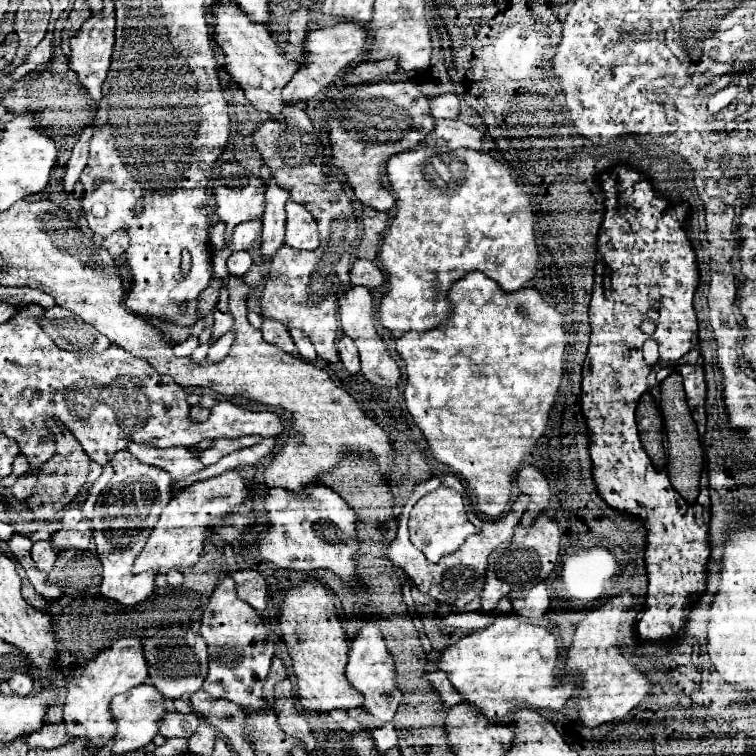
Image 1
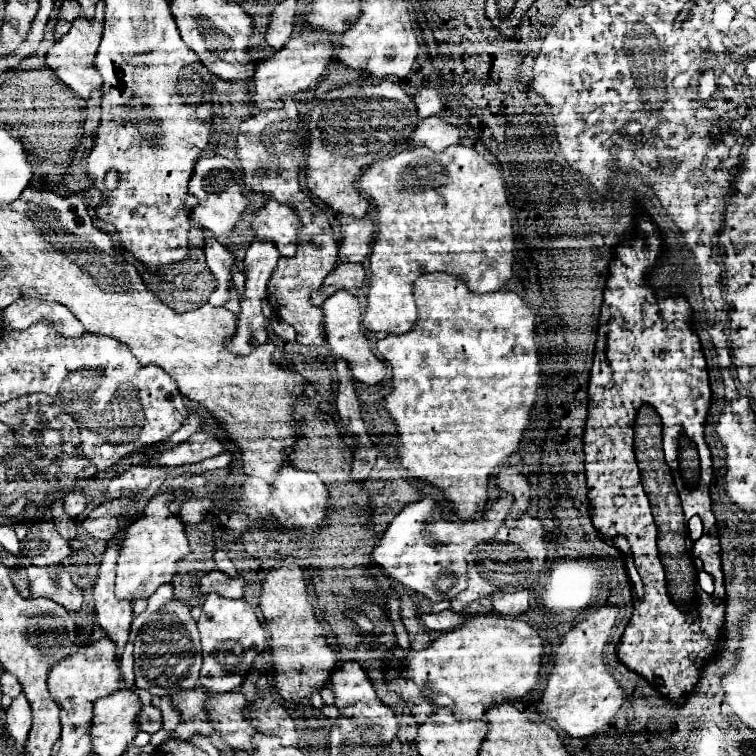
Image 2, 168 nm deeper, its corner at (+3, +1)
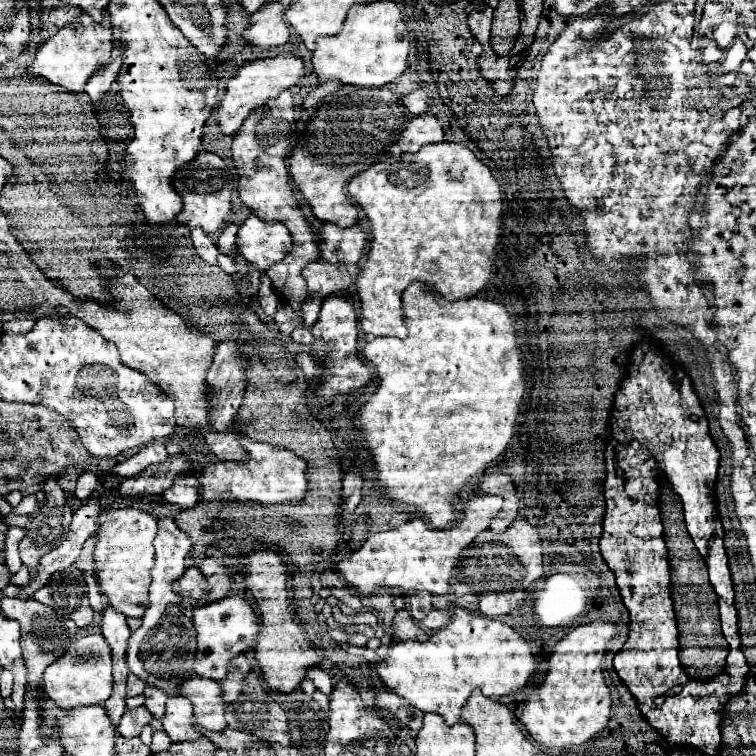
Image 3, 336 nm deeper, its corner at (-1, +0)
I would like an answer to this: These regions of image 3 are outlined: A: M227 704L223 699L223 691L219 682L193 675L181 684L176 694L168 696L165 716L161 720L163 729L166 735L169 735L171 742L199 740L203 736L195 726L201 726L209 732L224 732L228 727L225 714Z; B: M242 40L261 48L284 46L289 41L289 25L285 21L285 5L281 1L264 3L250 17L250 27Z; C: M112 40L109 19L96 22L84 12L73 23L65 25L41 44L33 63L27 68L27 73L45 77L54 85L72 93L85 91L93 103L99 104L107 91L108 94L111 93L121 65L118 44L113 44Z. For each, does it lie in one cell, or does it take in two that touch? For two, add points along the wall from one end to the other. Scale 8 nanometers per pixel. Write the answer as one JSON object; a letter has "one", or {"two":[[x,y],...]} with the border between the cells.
{"A":{"two":[[176,693],[183,694],[192,704],[193,719],[196,725]]},"B":"one","C":{"two":[[114,44],[109,63],[88,79],[84,90]]}}

